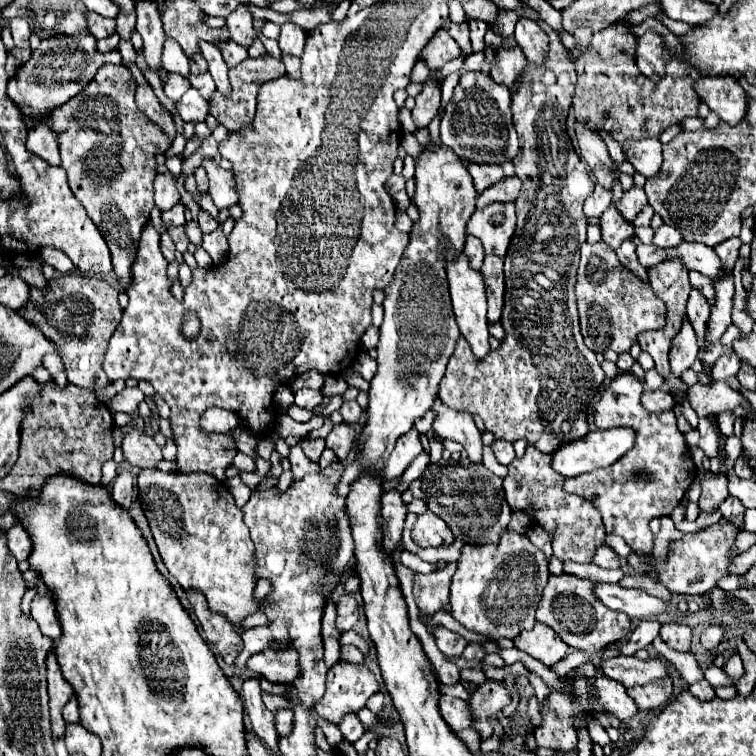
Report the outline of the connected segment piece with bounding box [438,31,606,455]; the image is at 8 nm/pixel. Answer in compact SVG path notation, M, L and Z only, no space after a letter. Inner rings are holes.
M550 31L550 55L544 59L542 65L528 63L520 79L516 81L512 93L512 117L514 127L520 135L520 153L512 163L516 167L516 177L522 181L522 189L516 199L518 225L504 261L506 291L500 323L506 331L506 337L500 341L496 351L490 351L484 359L476 359L470 345L460 335L454 355L440 381L438 393L440 401L446 407L480 415L486 429L492 431L496 439L526 439L528 445L536 447L546 455L552 455L552 451L560 449L562 445L578 441L590 433L588 411L598 389L604 385L606 379L596 359L596 353L584 345L574 295L580 259L578 247L586 241L588 227L588 219L582 213L582 205L584 199L594 191L594 181L590 181L588 165L580 161L566 133L566 115L572 105L574 83L576 73L574 63L568 61L568 49L562 45L560 37L554 31ZM538 275L544 275L550 281L550 285L540 285L536 281Z

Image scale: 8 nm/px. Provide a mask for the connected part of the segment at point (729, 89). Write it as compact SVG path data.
M732 75L704 77L694 83L694 89L728 125L738 125L748 113L748 95Z

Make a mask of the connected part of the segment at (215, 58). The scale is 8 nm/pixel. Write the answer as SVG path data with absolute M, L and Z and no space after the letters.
M206 41L200 43L200 53L208 61L208 71L216 83L216 89L222 89L222 93L228 91L228 67L222 59L222 53L212 43Z

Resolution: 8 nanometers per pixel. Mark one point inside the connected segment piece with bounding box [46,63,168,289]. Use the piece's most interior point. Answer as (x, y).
(106, 142)

